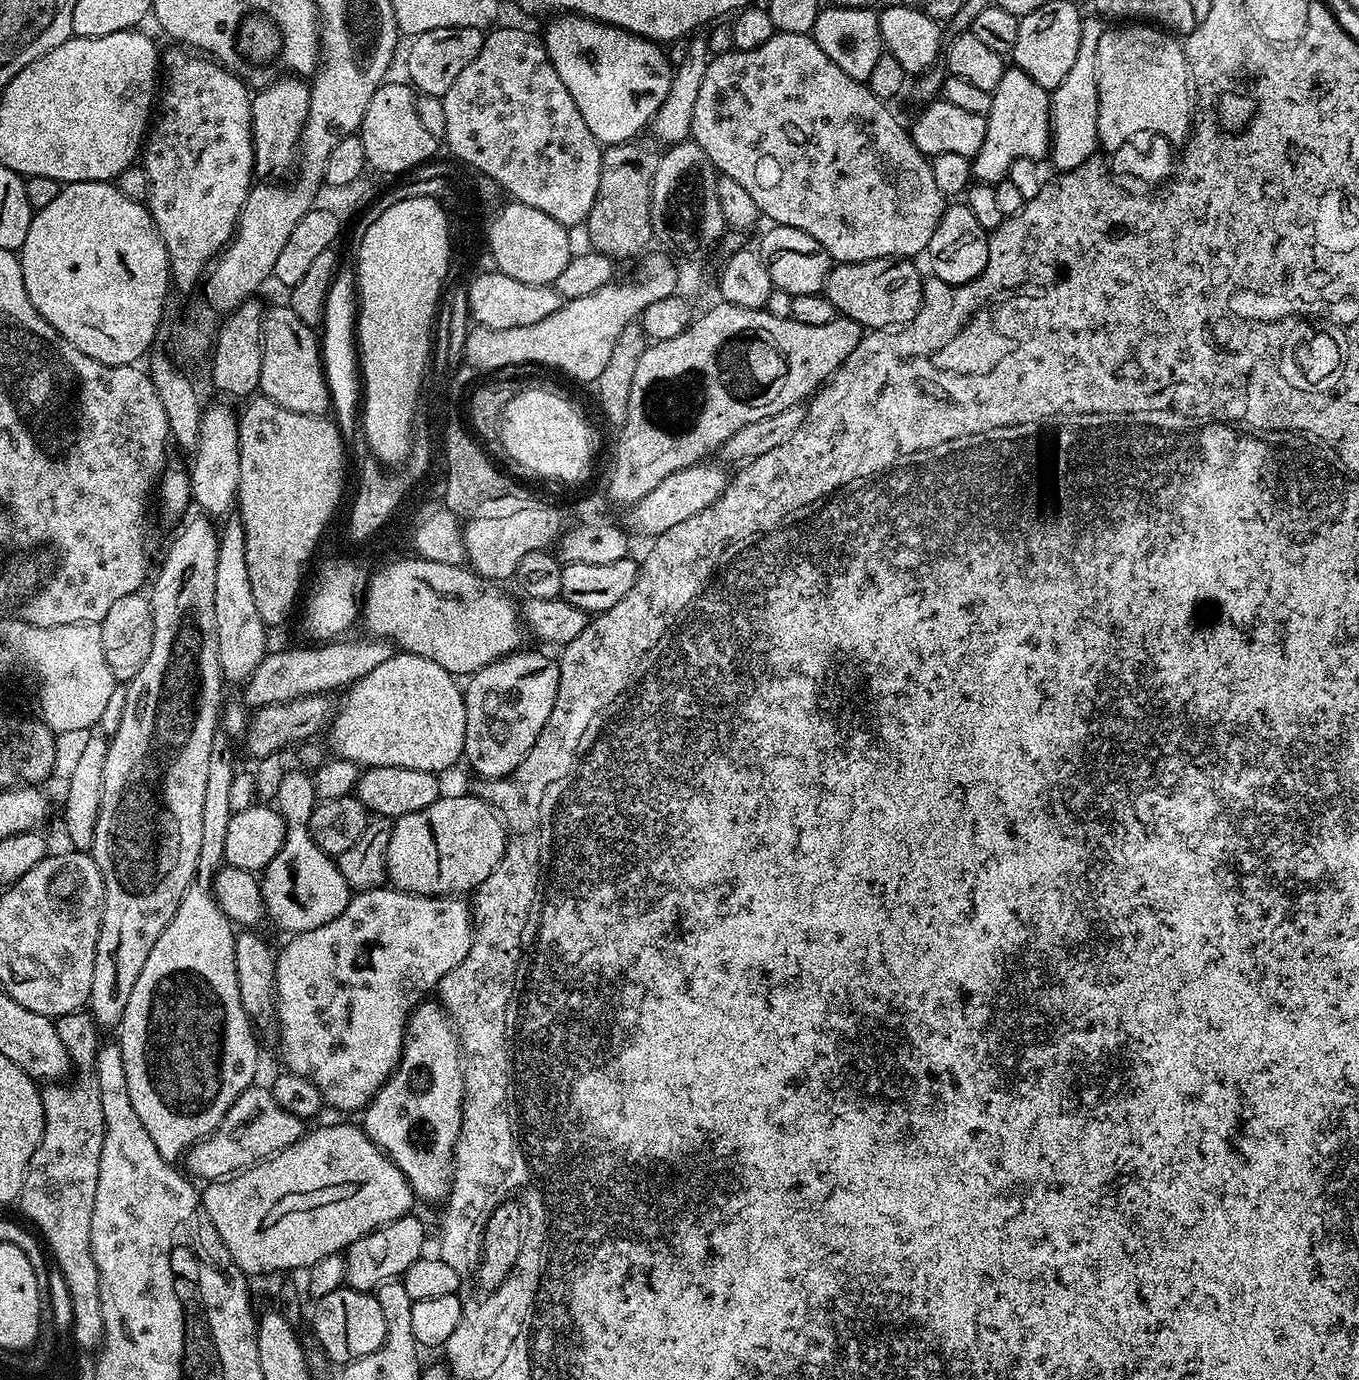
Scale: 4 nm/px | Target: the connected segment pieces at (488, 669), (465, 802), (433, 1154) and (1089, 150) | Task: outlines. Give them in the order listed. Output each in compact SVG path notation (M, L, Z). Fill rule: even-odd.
M517 650L508 656L498 658L471 673L463 685L464 705L466 706L466 742L463 759L477 773L477 777L486 780L497 780L509 776L517 766L530 754L534 742L538 742L538 734L546 726L550 714L558 698L560 685L560 665L544 652L524 652Z
M444 794L441 795L439 800L435 800L433 804L426 806L426 810L414 810L414 814L395 817L392 833L390 834L390 842L386 846L387 883L402 892L413 892L419 896L456 896L457 894L464 894L460 892L472 894L475 893L482 882L486 882L486 878L490 878L490 874L496 869L498 862L502 862L507 845L508 834L504 827L504 821L501 820L500 813L491 804L481 800L475 794L469 794L469 796L448 796L448 794Z
M425 999L408 1016L400 1061L390 1078L376 1091L376 1097L363 1109L362 1127L385 1156L402 1170L412 1188L413 1197L443 1201L452 1191L452 1168L456 1165L456 1143L464 1109L464 1062L460 1038L448 1013L435 999Z
M1099 15L1084 16L1082 39L1078 41L1078 54L1074 67L1066 73L1066 78L1051 89L1050 126L1052 127L1052 146L1050 161L1060 172L1069 172L1082 164L1089 163L1098 152L1098 38L1106 30L1106 24Z

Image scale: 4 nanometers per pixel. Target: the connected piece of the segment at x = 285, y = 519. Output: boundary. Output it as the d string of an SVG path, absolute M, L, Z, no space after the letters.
M263 394L253 395L245 404L248 405L244 413L241 411L238 416L240 477L235 503L246 536L246 574L250 578L250 590L254 590L254 606L258 606L265 626L272 626L282 623L291 614L292 603L304 580L304 567L340 504L340 495L344 492L346 441L336 424L324 416L286 410Z

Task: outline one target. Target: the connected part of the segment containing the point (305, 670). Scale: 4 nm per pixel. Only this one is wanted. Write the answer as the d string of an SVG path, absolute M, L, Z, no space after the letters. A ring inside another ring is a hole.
M382 638L367 639L332 640L315 646L306 646L310 648L269 651L265 653L251 677L245 681L241 689L242 700L250 710L255 710L264 708L266 704L282 704L303 696L328 694L336 688L345 689L394 655L393 645L389 641Z

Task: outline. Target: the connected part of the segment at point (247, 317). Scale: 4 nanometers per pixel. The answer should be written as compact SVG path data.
M256 298L244 300L240 305L223 317L224 322L220 329L215 329L214 343L210 348L212 356L212 384L220 392L228 396L244 396L248 398L260 387L260 375L262 374L262 346L264 345L264 314L265 305L260 305Z

